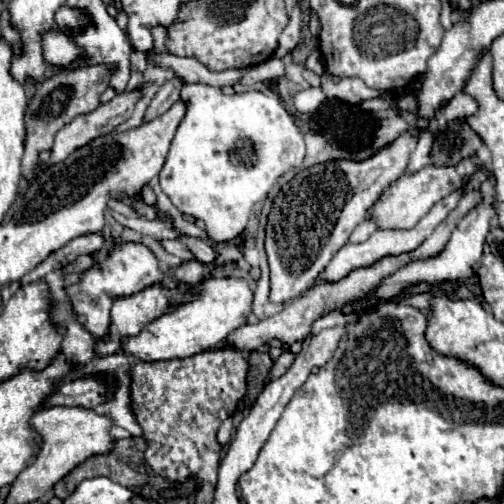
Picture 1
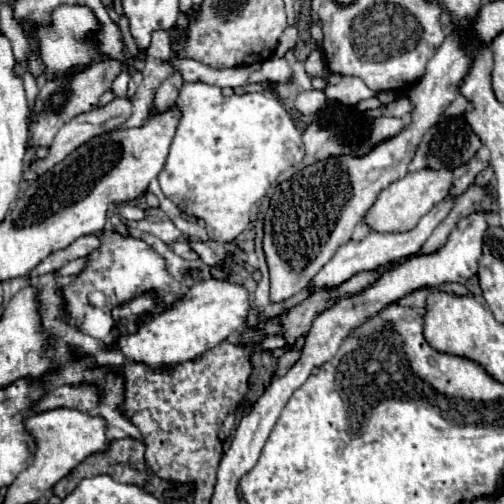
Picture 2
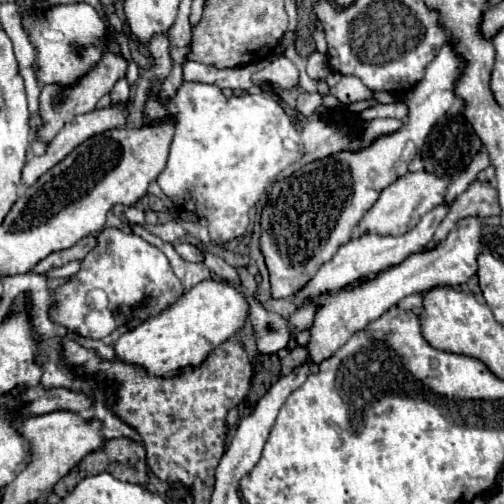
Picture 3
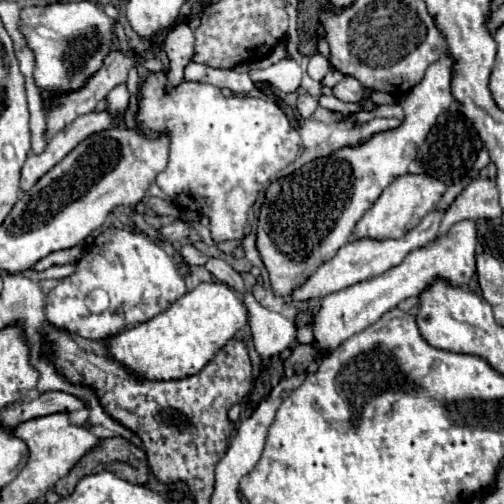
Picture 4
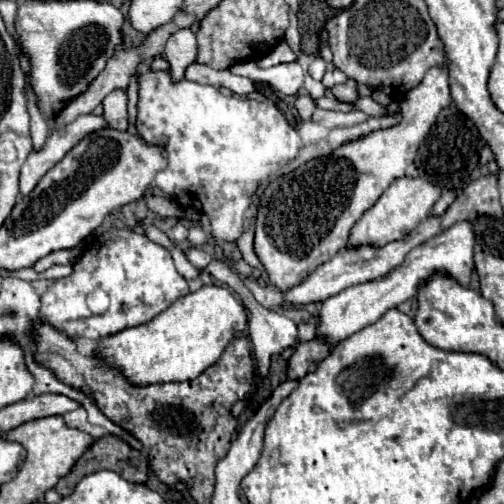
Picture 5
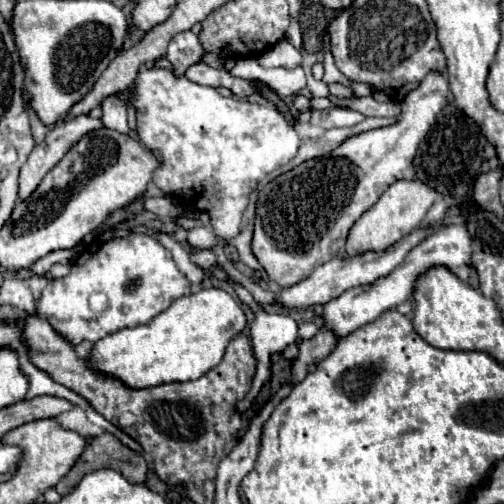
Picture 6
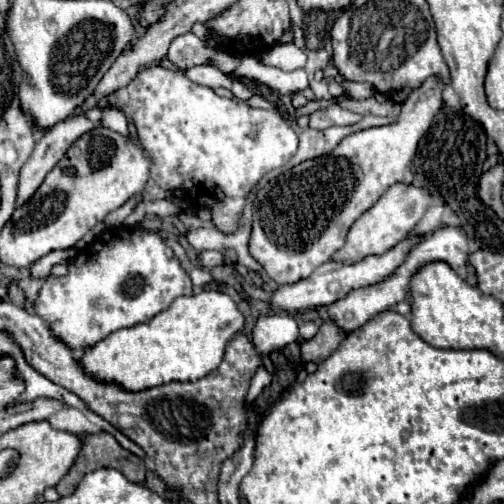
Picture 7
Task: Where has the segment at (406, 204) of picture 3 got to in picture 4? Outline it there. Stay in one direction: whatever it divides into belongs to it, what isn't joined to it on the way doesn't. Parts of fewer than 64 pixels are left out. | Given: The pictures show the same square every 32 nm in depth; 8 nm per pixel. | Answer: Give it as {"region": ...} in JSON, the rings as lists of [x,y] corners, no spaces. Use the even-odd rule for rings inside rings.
{"region":[[[424,174],[412,176],[400,176],[396,178],[376,200],[376,204],[362,216],[362,220],[356,224],[352,240],[362,240],[362,238],[374,238],[374,240],[388,240],[388,238],[400,238],[406,232],[410,232],[428,212],[434,210],[438,204],[440,196],[444,194],[446,186],[440,180],[428,178]]]}

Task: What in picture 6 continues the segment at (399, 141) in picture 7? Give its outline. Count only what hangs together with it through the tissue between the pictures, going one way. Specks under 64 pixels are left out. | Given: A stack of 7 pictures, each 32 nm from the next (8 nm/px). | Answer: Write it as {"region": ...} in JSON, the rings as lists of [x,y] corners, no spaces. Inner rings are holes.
{"region":[[[430,72],[422,80],[422,84],[404,98],[402,112],[396,124],[350,136],[330,156],[308,160],[292,168],[290,172],[274,178],[260,190],[256,202],[252,254],[262,264],[270,280],[274,280],[282,288],[298,284],[300,280],[308,278],[316,266],[328,262],[332,256],[336,256],[338,250],[344,248],[352,224],[388,190],[390,184],[400,180],[404,170],[412,164],[420,140],[428,134],[436,114],[446,106],[446,92],[448,80],[438,72]]]}

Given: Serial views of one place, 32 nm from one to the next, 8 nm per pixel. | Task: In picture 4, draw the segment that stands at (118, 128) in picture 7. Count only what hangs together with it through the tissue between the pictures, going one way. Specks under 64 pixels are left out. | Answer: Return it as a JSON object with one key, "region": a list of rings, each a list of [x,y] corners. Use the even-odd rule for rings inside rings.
{"region":[[[116,86],[110,92],[110,96],[106,98],[106,112],[110,116],[124,118],[126,108],[128,108],[128,90],[126,90],[126,86]]]}

